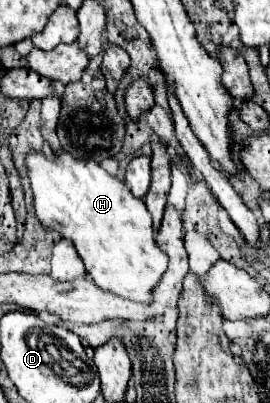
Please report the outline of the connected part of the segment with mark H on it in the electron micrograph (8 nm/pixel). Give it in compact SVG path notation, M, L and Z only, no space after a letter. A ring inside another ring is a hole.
M62 152L50 162L44 154L30 154L26 158L28 178L34 192L34 208L36 216L44 226L58 230L64 238L70 238L86 264L92 280L112 294L118 294L128 300L136 300L142 304L150 304L154 300L152 292L168 268L168 256L160 250L152 230L152 218L146 210L144 202L126 188L126 184L106 170L102 170L94 160L76 160L68 152Z

